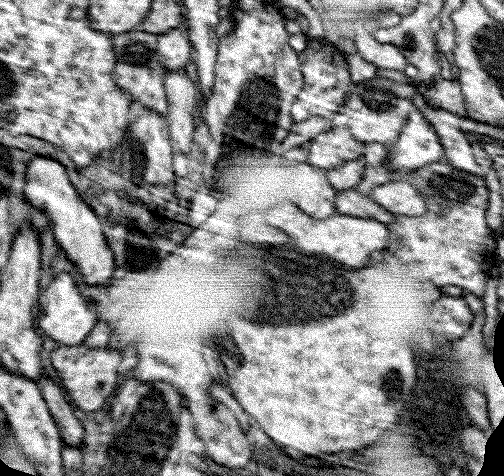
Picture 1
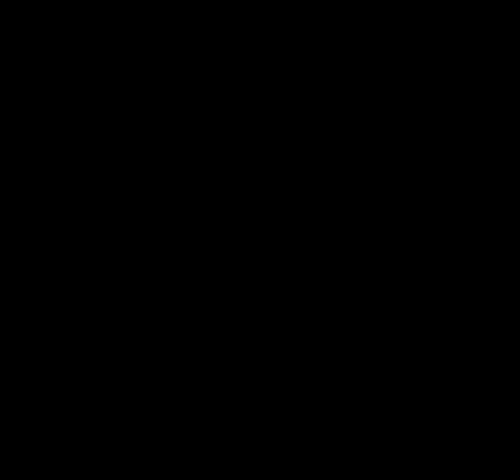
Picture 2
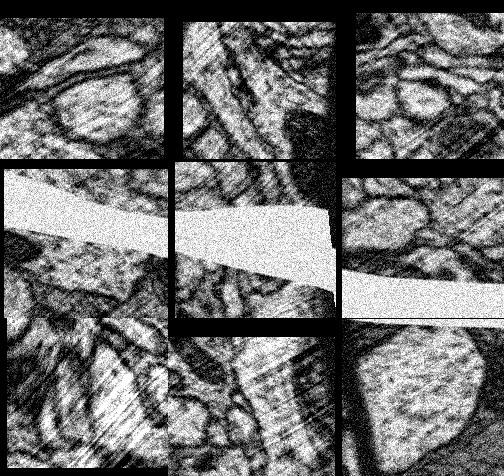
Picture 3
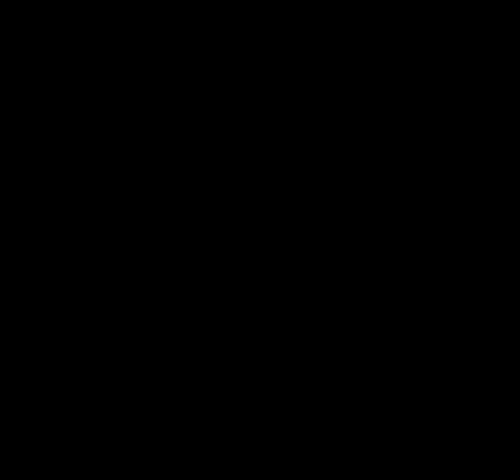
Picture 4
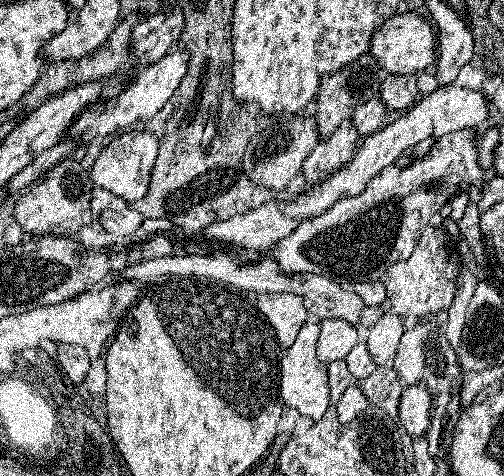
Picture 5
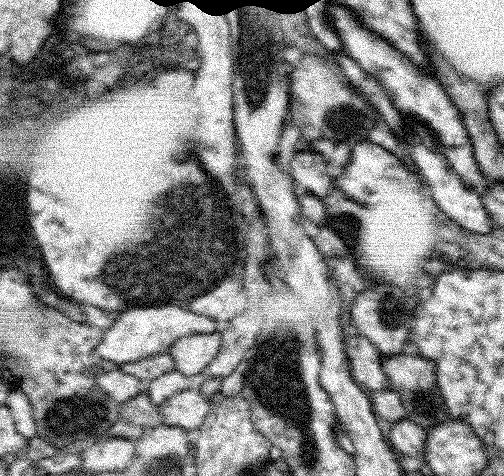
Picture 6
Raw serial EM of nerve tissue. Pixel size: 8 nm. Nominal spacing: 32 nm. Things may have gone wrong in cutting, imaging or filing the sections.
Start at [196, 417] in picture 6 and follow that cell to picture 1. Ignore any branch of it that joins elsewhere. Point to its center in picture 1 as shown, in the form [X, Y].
[329, 150]

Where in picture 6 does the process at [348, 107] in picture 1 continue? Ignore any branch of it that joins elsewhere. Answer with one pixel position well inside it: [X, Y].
[159, 457]

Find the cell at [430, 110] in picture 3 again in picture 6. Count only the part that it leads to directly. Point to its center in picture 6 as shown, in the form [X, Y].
[114, 454]

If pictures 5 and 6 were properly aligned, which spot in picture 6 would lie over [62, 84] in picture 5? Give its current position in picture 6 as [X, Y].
[461, 102]

